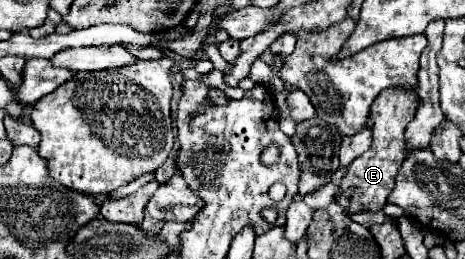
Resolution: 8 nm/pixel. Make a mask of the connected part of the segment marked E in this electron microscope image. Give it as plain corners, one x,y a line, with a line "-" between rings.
386,88
374,100
370,110
370,122
368,122
372,128
372,146
346,168
346,176
342,178
342,184
340,184
340,190
346,190
350,186
356,188
352,194
352,204
346,210
348,214
360,212
360,210
376,212
384,208
386,198
394,188
394,178
398,174
398,168
408,156
404,130
408,122
414,118
418,104
420,102
418,102
416,90
406,90
406,88

